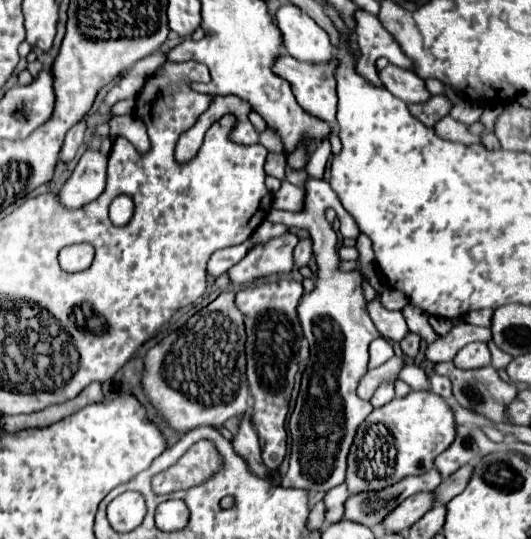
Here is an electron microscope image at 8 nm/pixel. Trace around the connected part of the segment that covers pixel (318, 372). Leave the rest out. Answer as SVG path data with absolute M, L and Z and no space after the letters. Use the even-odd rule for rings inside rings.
M309 177L304 188L306 196L302 212L272 210L268 214L270 222L284 222L286 226L308 230L314 244L314 256L318 260L316 288L304 294L298 306L304 336L310 342L310 360L302 374L302 388L290 416L290 470L282 478L282 486L328 492L344 482L348 448L354 440L356 428L372 412L372 404L360 400L356 388L360 378L368 370L368 344L380 334L376 326L372 326L372 320L366 312L360 272L338 270L338 242L330 222L326 220L325 208L335 210L344 238L358 238L360 228L356 220L344 210L336 192L330 190L328 182Z

